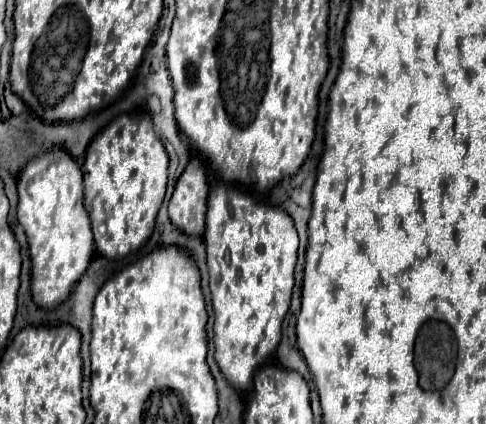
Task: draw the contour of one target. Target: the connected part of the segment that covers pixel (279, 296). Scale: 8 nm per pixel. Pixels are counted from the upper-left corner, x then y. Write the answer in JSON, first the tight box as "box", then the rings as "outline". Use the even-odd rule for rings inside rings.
{"box":[204,186,298,392],"outline":[[[216,186],[208,198],[204,244],[208,250],[210,292],[214,308],[214,358],[224,378],[240,392],[252,390],[254,372],[274,358],[280,342],[282,320],[290,308],[290,294],[294,286],[294,266],[298,252],[298,232],[292,218],[282,210],[257,200],[249,192],[234,190],[232,186]]]}

